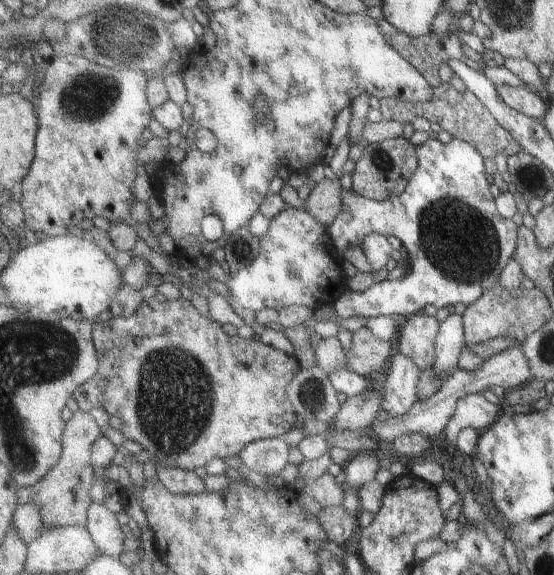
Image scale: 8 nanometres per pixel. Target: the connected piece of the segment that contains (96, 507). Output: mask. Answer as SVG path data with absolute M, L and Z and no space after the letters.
M93 501L90 505L87 527L101 554L118 558L120 552L125 550L126 536L122 532L122 525L120 526L116 514L103 503Z

